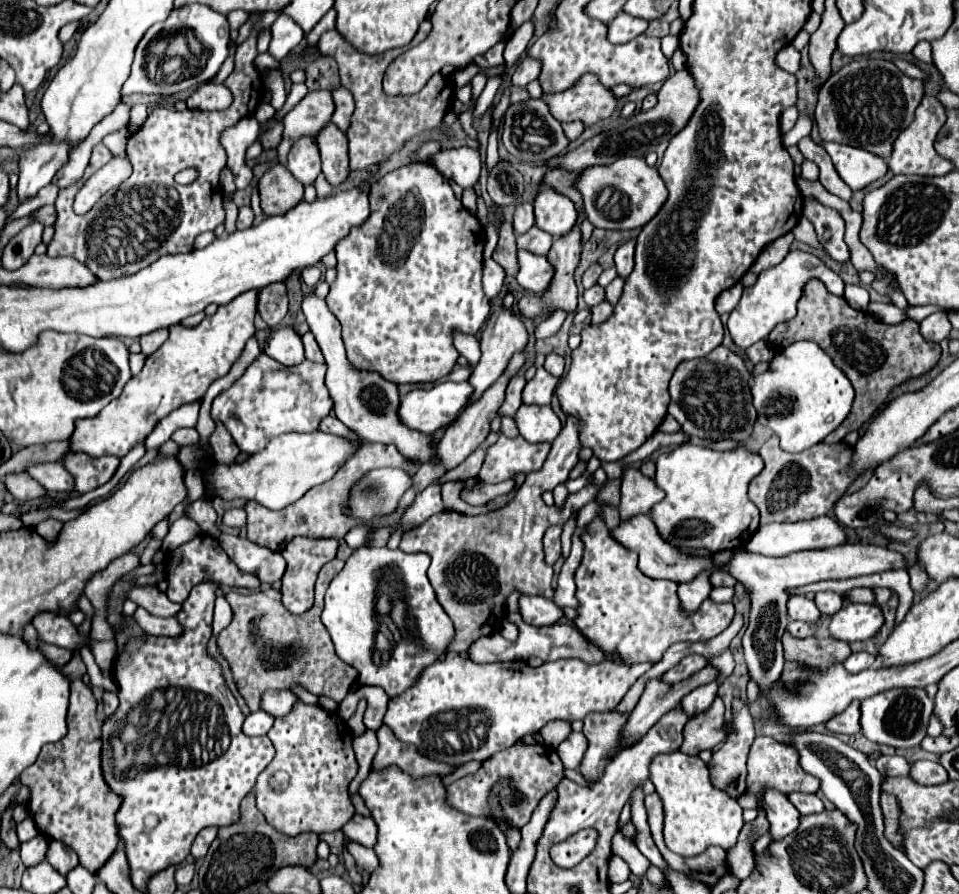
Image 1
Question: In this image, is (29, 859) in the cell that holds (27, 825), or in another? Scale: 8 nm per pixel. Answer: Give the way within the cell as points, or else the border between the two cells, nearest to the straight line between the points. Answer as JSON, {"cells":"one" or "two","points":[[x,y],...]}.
{"cells":"two","points":[[20,844],[24,844],[25,842],[32,840],[33,838],[35,838],[35,836],[38,836],[40,833]]}

